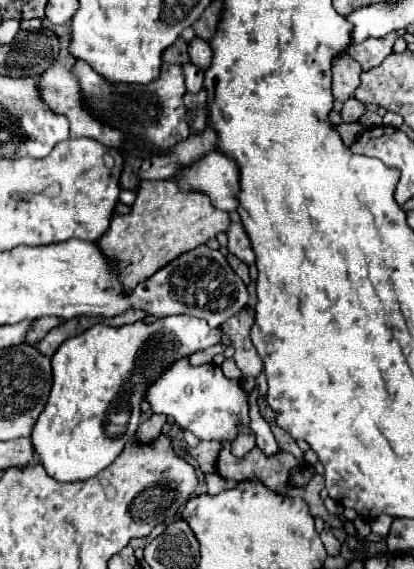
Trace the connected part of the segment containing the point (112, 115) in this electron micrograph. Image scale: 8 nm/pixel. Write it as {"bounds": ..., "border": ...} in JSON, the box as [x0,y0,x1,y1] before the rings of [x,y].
{"bounds":[72,63,190,149],"border":[[[76,63],[72,71],[78,75],[86,109],[98,117],[98,121],[118,127],[122,131],[134,131],[152,145],[160,149],[170,149],[182,139],[190,137],[190,125],[186,107],[182,103],[182,97],[186,93],[184,87],[184,71],[180,65],[162,65],[162,73],[158,79],[154,79],[148,85],[122,85],[122,83],[106,83],[88,63]]]}

